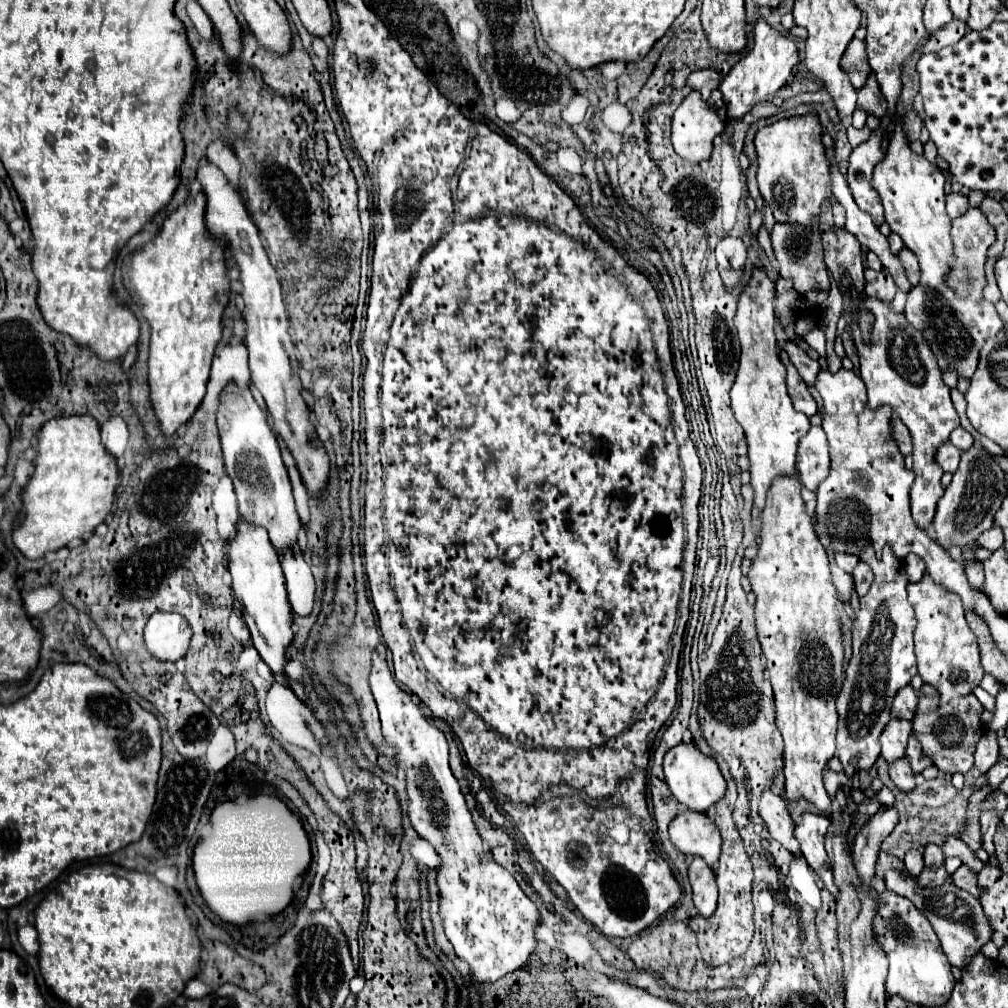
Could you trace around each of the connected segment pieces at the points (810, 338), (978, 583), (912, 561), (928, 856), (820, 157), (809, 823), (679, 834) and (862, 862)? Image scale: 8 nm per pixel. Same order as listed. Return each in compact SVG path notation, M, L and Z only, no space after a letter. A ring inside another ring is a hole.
M813 328L813 330L805 336L805 342L807 342L813 350L817 350L821 358L827 356L827 354L825 354L825 334L823 334L821 328Z
M981 564L967 566L965 572L967 572L967 580L971 580L971 584L975 584L977 590L983 588L983 568L981 568Z
M909 554L909 556L905 558L905 564L907 564L909 574L911 574L911 576L917 576L917 578L911 578L911 582L919 582L921 576L923 576L923 560L921 560L919 556L915 556L915 554Z
M935 844L925 846L923 858L925 858L925 866L927 866L927 868L937 868L937 866L941 866L941 864L945 862L945 854L943 854L943 850L941 850L939 846L935 846Z
M817 112L777 120L757 132L757 182L765 206L773 210L777 222L797 222L801 226L811 226L811 220L819 216L821 202L825 198L835 202L835 196L831 196L831 160L825 154L821 136L823 128Z
M803 814L803 822L795 828L795 836L801 844L801 852L807 860L807 864L817 872L817 876L825 882L825 888L831 894L837 894L835 882L833 882L833 868L831 860L825 852L825 834L831 820L819 814Z
M679 812L669 826L671 842L687 856L701 856L709 866L715 866L721 854L721 834L717 824L707 814Z
M883 806L855 836L853 842L853 858L855 868L863 882L871 882L875 876L875 862L879 854L881 842L891 834L891 830L897 826L899 816L897 808Z

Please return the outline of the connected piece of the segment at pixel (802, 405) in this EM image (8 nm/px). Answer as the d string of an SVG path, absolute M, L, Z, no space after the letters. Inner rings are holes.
M781 358L781 362L785 364L785 370L787 370L787 388L789 388L789 396L793 400L793 406L807 414L807 416L813 416L817 412L817 402L813 400L813 396L809 394L807 390L807 384L799 378L797 374L797 368L789 362L789 358Z

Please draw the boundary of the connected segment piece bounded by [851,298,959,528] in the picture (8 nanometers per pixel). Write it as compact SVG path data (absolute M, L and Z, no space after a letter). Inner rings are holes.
M853 298L851 312L855 312L855 320L851 320L851 332L861 362L859 366L861 378L867 386L869 408L879 408L883 404L889 404L913 436L915 482L909 494L911 514L915 524L919 528L925 528L927 524L931 524L935 516L935 506L943 496L943 486L941 486L943 470L935 460L935 452L943 444L943 440L947 440L949 434L959 426L959 416L949 398L949 386L943 382L941 372L935 364L935 356L931 356L931 348L927 348L923 334L917 328L913 328L913 324L907 322L905 314L895 310L891 302L881 302L877 298L863 298L863 300ZM863 302L867 314L873 316L869 342L863 340L861 330L857 326L859 312L863 310Z

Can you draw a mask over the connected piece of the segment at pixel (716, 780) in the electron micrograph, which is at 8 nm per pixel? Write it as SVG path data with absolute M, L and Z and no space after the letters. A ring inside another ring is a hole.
M693 742L685 744L677 744L675 748L671 748L665 754L663 760L663 770L665 770L665 778L669 784L669 790L673 792L673 796L687 808L697 810L697 812L705 812L709 806L713 806L719 798L723 798L727 782L717 766L717 762L705 754L701 754L697 750L697 746Z

